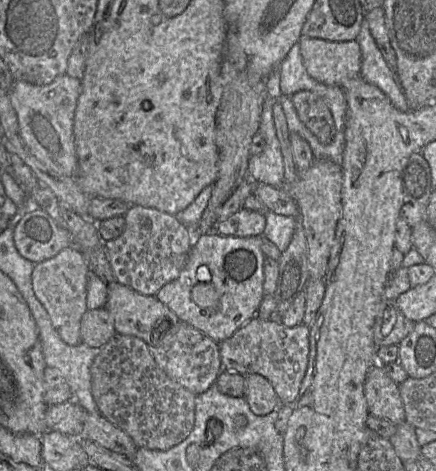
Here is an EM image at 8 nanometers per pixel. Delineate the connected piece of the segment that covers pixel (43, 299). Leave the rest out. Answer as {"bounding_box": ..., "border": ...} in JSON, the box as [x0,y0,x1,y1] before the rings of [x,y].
{"bounding_box":[32,245,87,346],"border":[[[74,245],[61,250],[52,258],[35,264],[32,271],[32,287],[36,297],[48,312],[60,338],[71,346],[82,342],[80,323],[87,310],[87,280],[87,261],[82,251]]]}

